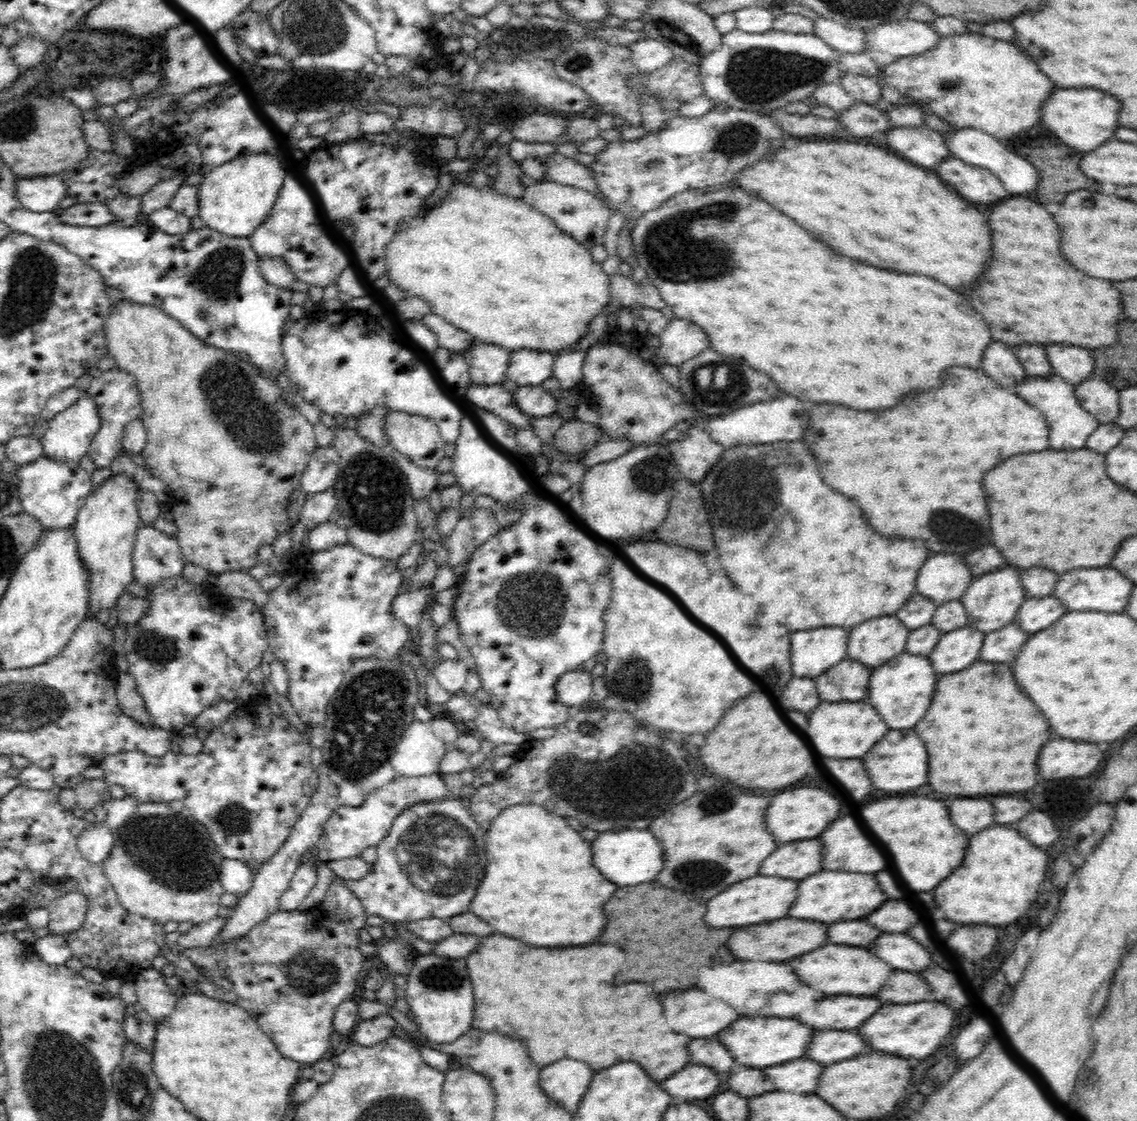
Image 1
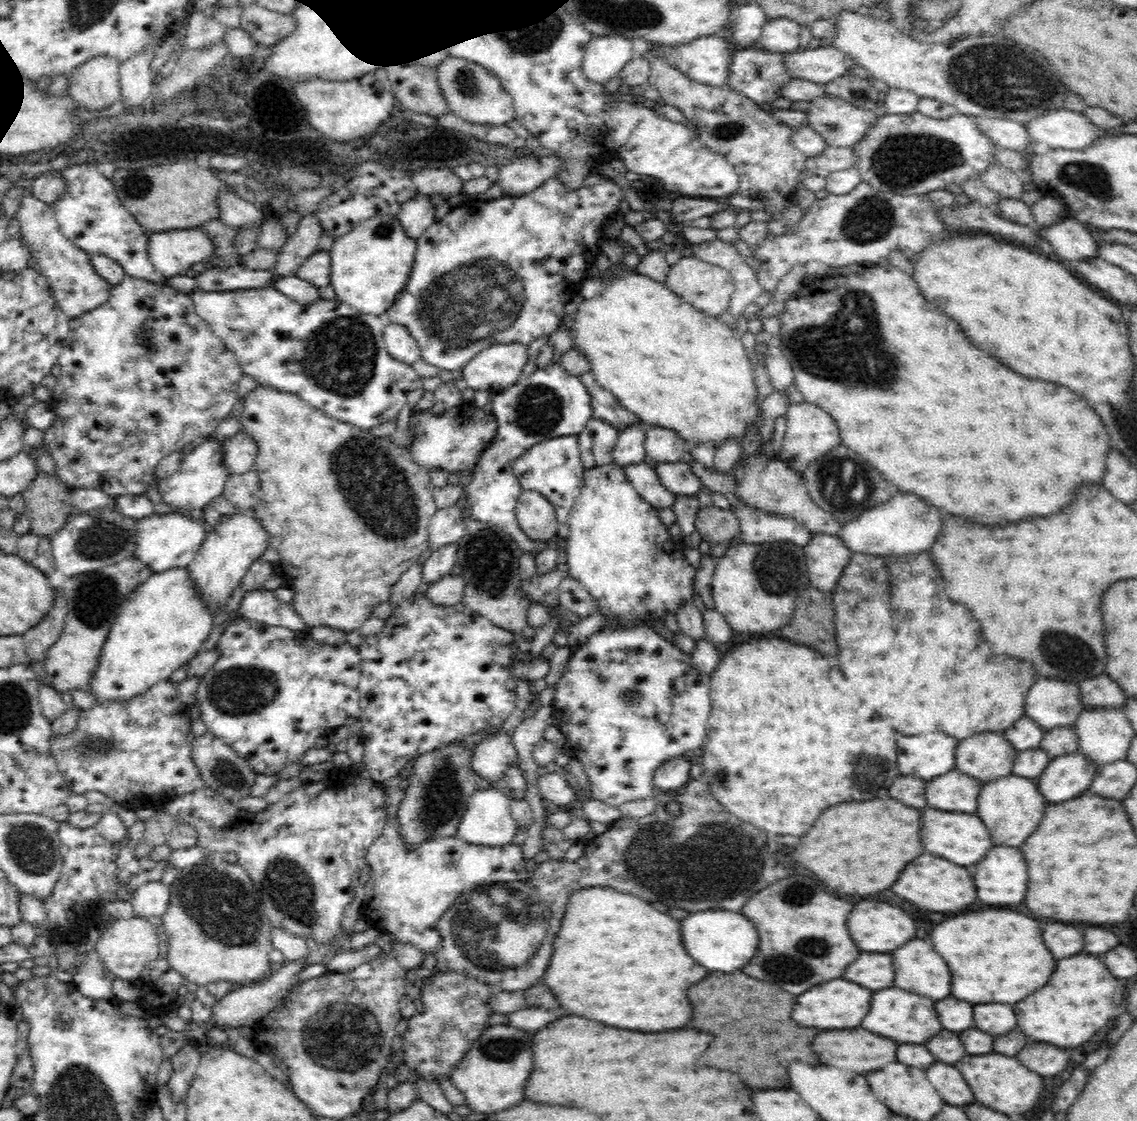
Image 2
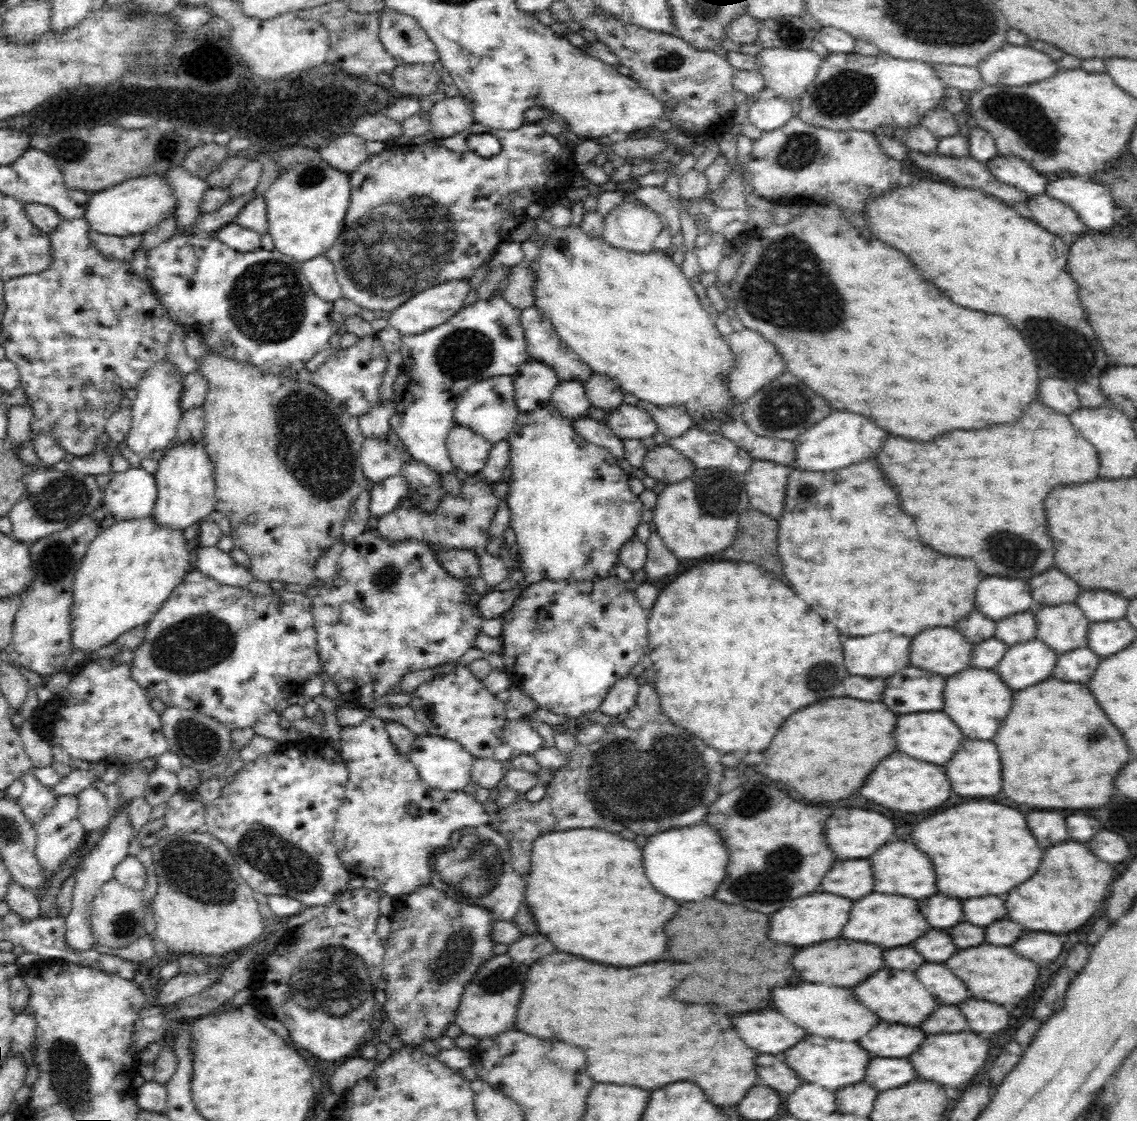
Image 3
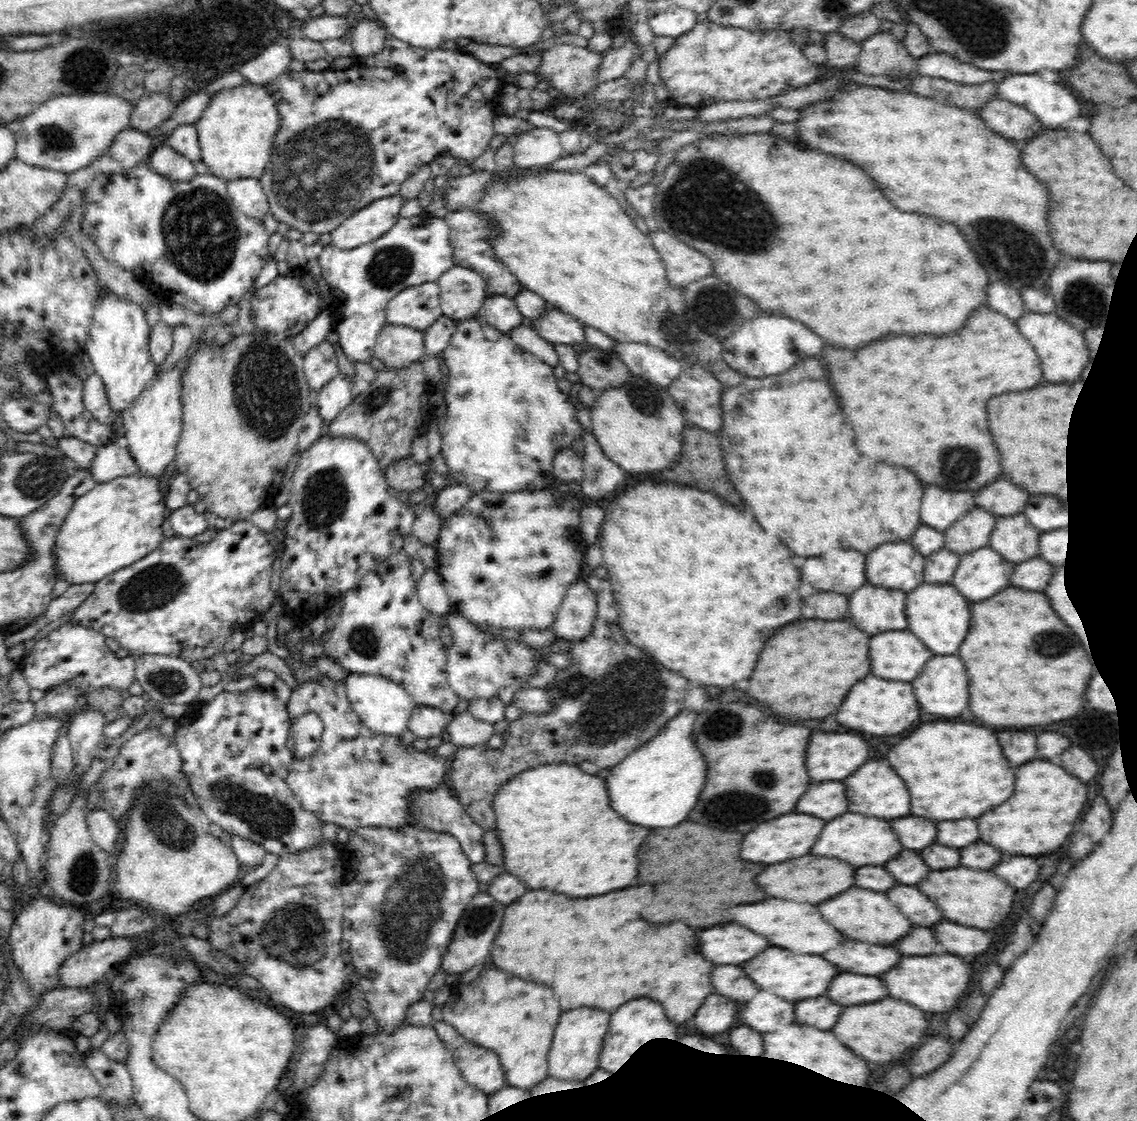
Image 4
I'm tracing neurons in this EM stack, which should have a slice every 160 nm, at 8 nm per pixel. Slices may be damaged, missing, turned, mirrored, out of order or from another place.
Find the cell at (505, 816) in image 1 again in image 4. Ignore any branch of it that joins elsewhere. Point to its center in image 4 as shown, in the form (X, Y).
(557, 836)

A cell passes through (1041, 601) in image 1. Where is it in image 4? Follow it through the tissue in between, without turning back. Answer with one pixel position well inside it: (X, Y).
(1056, 547)

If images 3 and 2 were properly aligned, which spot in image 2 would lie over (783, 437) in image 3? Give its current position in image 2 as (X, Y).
(853, 512)

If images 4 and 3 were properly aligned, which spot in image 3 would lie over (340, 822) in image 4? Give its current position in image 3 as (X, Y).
(386, 875)

